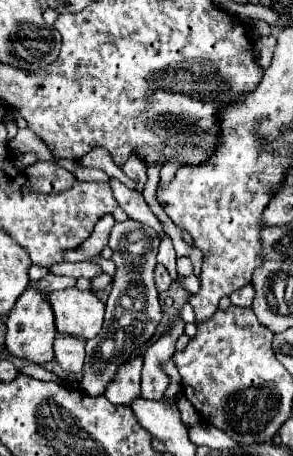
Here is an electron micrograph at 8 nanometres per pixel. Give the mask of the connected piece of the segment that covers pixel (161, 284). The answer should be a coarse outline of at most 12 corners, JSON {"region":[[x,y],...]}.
{"region":[[165,266],[155,268],[155,288],[163,292],[169,288],[169,278]]}

